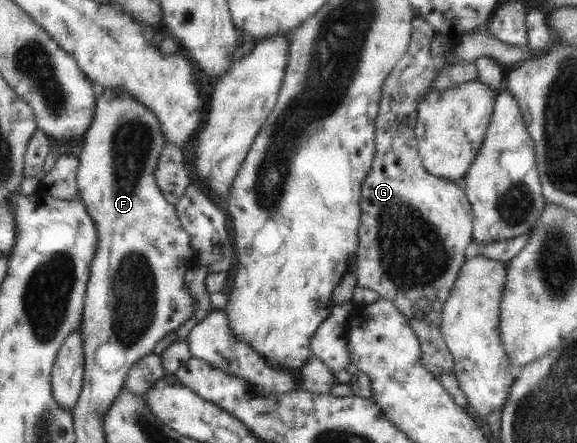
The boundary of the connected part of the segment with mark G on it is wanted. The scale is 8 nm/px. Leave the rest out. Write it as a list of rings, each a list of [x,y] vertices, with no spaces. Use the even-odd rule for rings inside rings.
[[[421,16],[414,19],[413,26],[412,39],[406,53],[398,59],[398,63],[381,87],[379,114],[375,121],[376,153],[371,172],[366,175],[361,189],[359,202],[362,217],[353,271],[358,279],[357,286],[375,291],[380,298],[391,301],[404,314],[407,323],[419,339],[422,365],[449,392],[452,399],[462,409],[466,409],[466,396],[459,388],[453,372],[453,357],[441,334],[441,315],[462,264],[465,263],[466,256],[469,256],[470,245],[473,242],[474,216],[463,185],[448,182],[426,172],[417,149],[416,101],[436,77],[437,58],[431,54],[431,41],[437,32]]]

